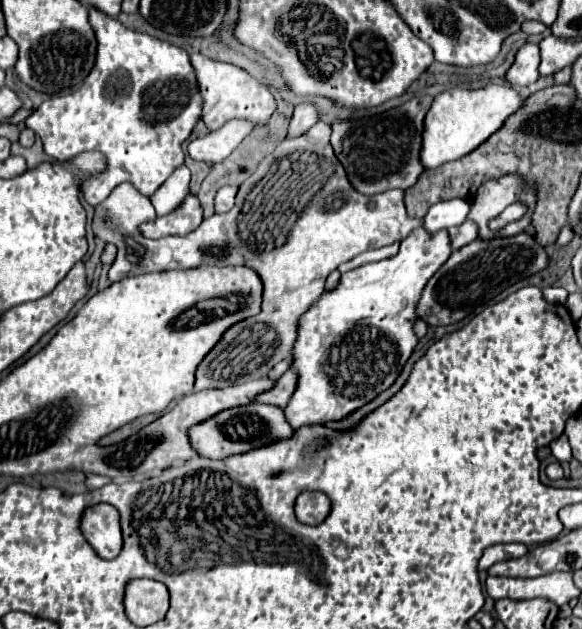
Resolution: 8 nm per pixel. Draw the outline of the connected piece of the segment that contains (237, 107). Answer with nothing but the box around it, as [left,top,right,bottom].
[192,55,276,131]

